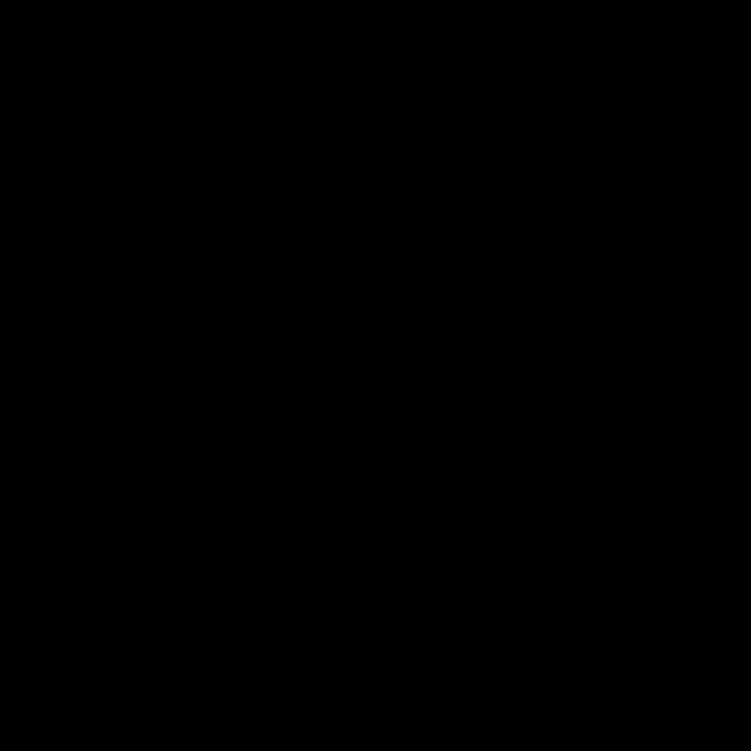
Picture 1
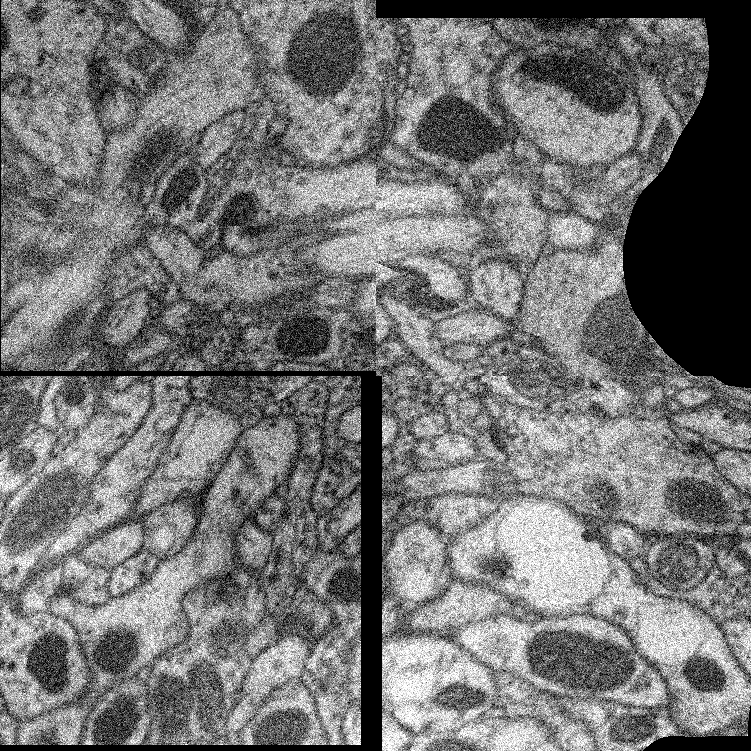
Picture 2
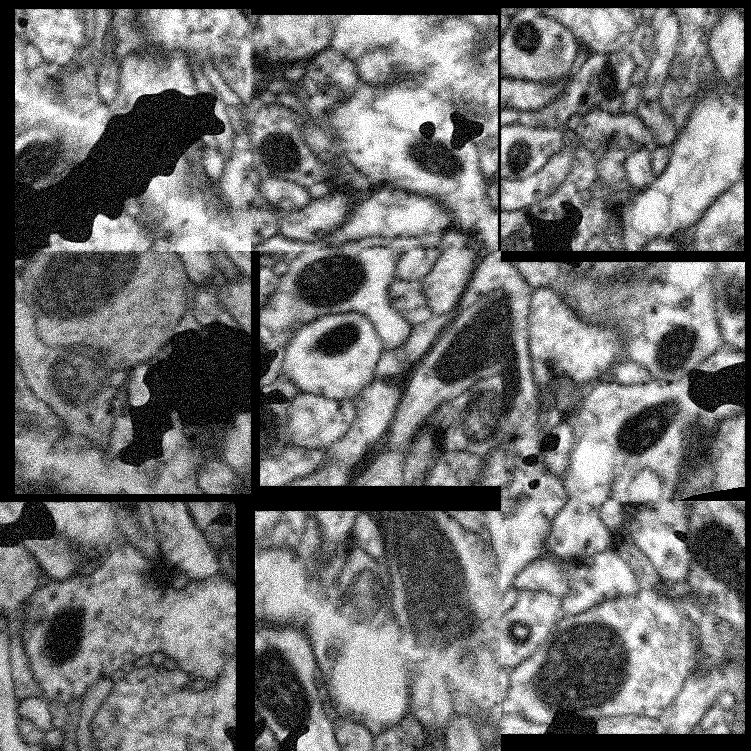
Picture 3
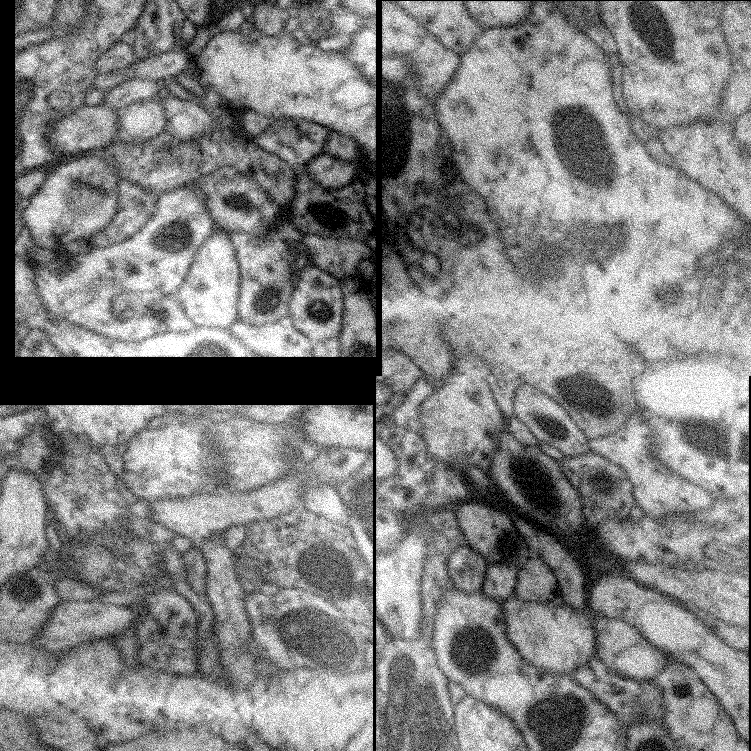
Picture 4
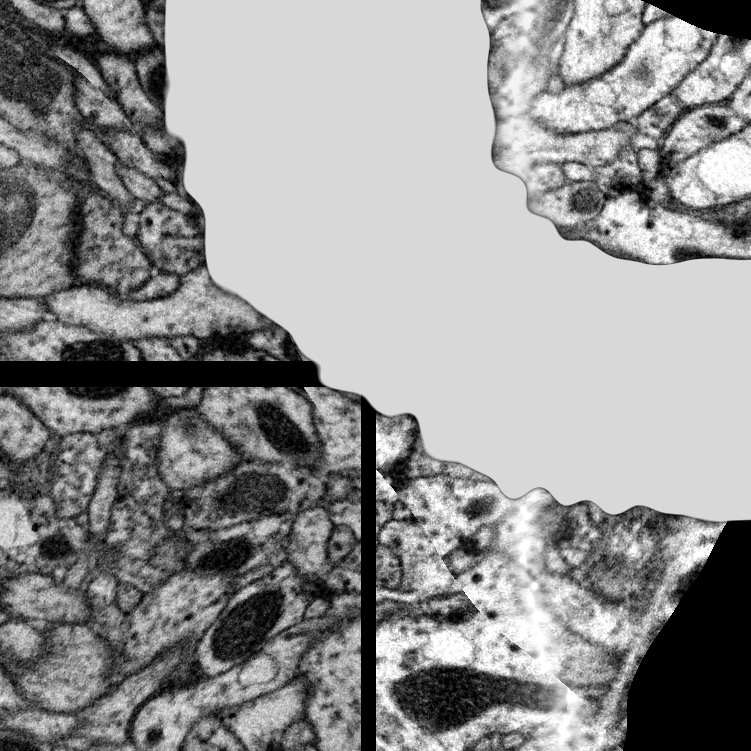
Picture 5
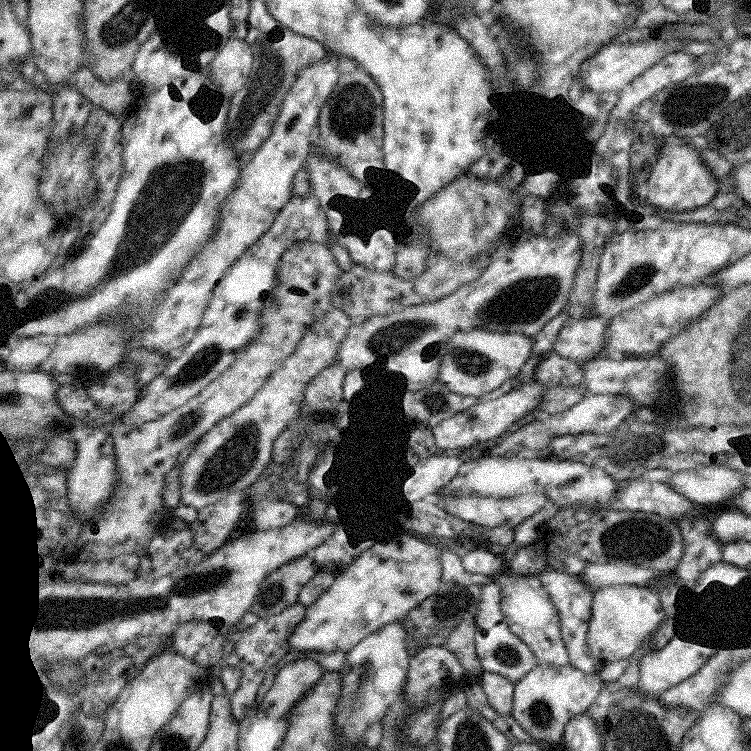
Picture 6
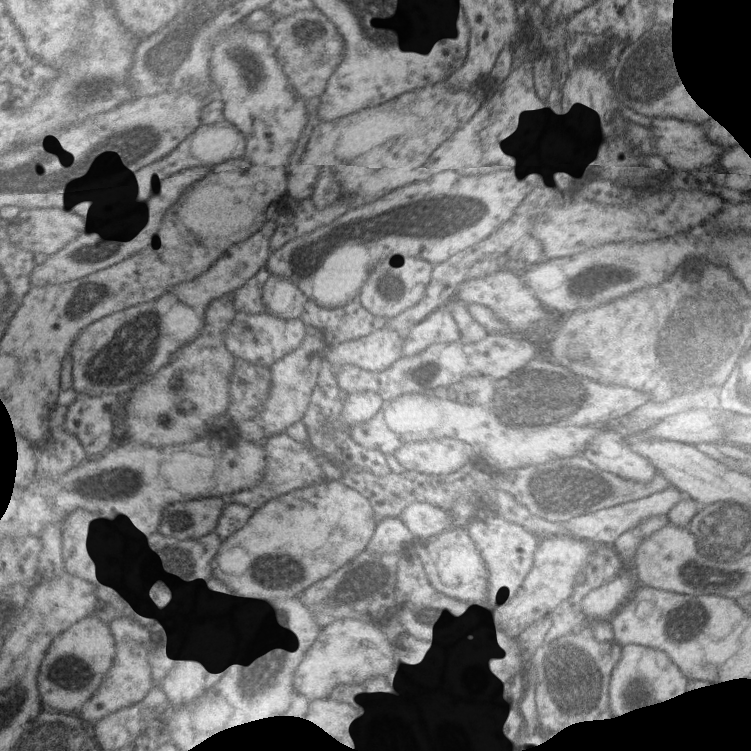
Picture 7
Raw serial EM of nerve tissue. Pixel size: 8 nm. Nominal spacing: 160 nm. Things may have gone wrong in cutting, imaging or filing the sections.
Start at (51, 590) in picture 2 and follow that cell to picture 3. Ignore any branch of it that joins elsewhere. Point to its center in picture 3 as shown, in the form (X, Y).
(394, 361)

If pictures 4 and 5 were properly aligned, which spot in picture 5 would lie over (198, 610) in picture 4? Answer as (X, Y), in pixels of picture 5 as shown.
(114, 492)

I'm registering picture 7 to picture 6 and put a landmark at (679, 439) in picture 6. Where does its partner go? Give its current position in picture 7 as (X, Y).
(606, 391)

